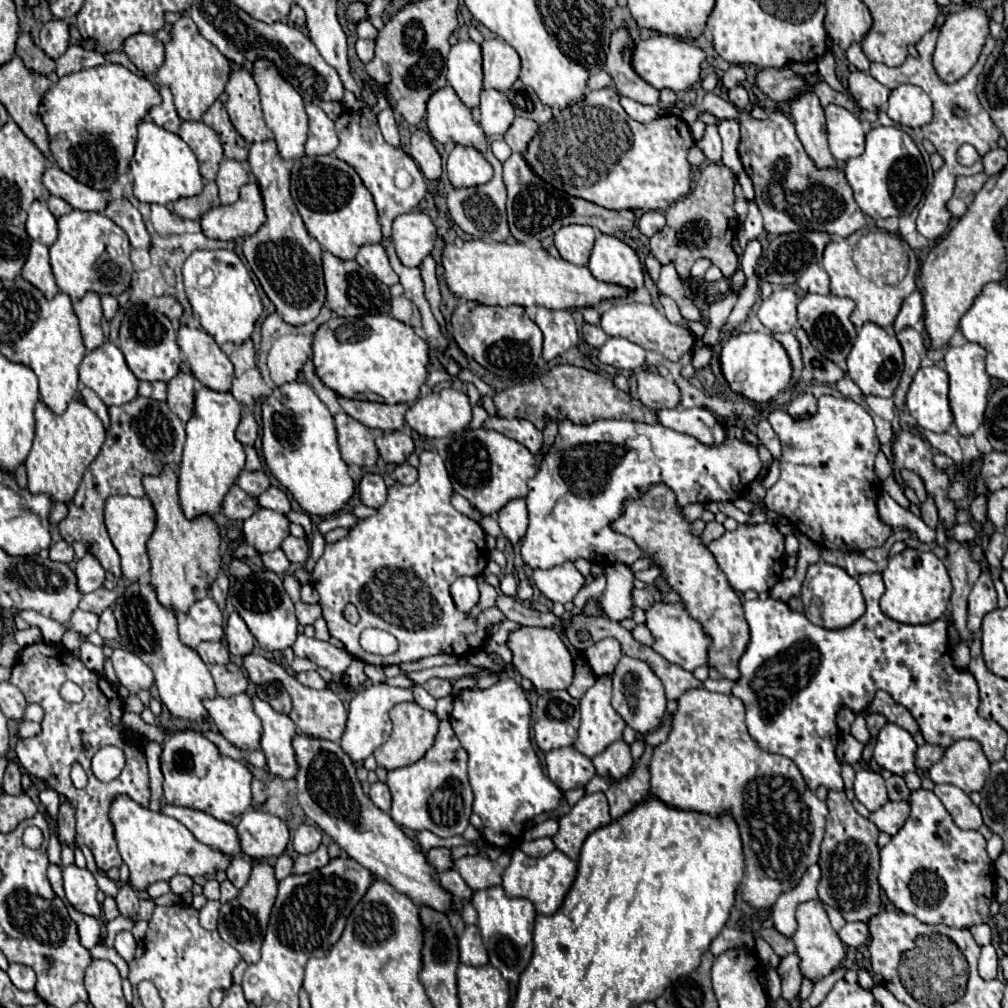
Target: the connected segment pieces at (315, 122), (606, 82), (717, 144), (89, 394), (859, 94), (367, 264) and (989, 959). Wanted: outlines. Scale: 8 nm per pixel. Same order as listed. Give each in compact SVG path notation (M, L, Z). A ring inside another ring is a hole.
M308 104L308 142L306 142L306 156L324 156L332 154L338 146L338 134L334 128L334 122L324 114L322 108Z
M600 70L600 72L592 74L587 82L588 87L593 90L609 87L611 84L612 78L604 70Z
M710 124L706 128L706 134L702 140L696 142L698 148L702 148L702 152L706 154L706 158L714 164L718 164L722 160L722 140L720 140L720 134L718 134L718 128L714 124Z
M82 388L80 390L80 394L84 396L85 403L91 410L94 410L100 418L102 418L102 422L104 422L104 428L106 428L106 432L108 432L108 426L110 426L110 420L108 420L108 412L106 412L106 406L96 398L96 394L93 390L88 390L88 388Z
M854 70L850 74L848 90L852 92L852 96L860 102L860 106L864 110L884 108L886 100L888 100L888 94L890 94L890 90L884 84L874 80L868 72L860 72L860 70Z
M368 244L362 246L360 252L356 254L356 262L368 270L370 274L374 274L380 282L384 282L386 286L394 286L398 282L396 272L390 268L388 264L388 256L382 248L382 244Z
M992 944L982 946L982 954L980 954L980 960L978 960L978 974L982 978L994 978L996 970L998 970L998 952L996 952L996 948Z

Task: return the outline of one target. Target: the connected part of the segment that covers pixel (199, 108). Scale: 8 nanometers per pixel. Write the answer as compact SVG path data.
M180 16L170 28L170 36L170 42L164 46L164 64L156 72L156 84L168 86L172 90L174 106L182 120L200 120L212 102L224 92L230 78L230 62L212 42L208 42L198 32L190 16Z

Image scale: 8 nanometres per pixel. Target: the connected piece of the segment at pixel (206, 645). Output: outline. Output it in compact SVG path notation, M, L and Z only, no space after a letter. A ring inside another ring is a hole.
M200 642L196 650L206 664L228 664L230 662L228 648L222 642Z

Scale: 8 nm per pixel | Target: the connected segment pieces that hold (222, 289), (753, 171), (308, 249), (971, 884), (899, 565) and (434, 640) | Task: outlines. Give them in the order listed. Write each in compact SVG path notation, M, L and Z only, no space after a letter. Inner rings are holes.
M194 250L182 266L182 276L194 316L218 344L244 344L252 336L254 324L262 314L262 302L244 262L234 250Z
M780 110L772 112L766 120L756 120L750 114L740 114L740 132L742 138L738 144L738 154L746 174L754 184L754 200L764 216L766 232L788 234L814 230L846 238L868 224L866 214L856 204L852 188L844 178L844 170L840 166L818 168L798 140L794 122Z
M274 140L254 142L250 146L248 168L260 186L266 210L266 222L260 226L256 234L246 238L242 252L252 272L260 280L266 296L274 302L276 310L280 312L280 316L286 322L298 326L314 320L320 308L324 306L324 274L322 274L322 248L308 234L290 196L292 164L294 162L284 162L276 154Z
M916 790L910 794L912 812L904 826L892 836L890 844L880 850L878 882L884 888L890 902L908 914L914 914L924 924L944 924L954 928L972 928L976 924L990 922L990 904L994 900L994 862L986 854L986 840L978 830L962 830L954 824L944 804L932 790Z
M904 550L902 554L890 558L882 576L886 592L880 598L880 606L892 620L902 624L930 624L946 614L952 596L952 582L944 562L934 552Z
M424 450L420 454L418 472L420 476L412 486L402 486L398 482L390 486L386 504L380 506L374 516L358 520L356 526L350 528L346 538L334 544L326 544L322 558L316 562L312 570L312 586L320 594L320 606L324 610L330 634L344 644L344 648L348 650L348 654L352 654L352 658L372 666L414 662L436 654L452 654L458 658L476 654L486 644L488 630L494 624L506 620L502 612L492 612L492 618L472 618L470 614L464 614L454 606L454 600L450 596L450 584L458 576L478 576L484 570L488 558L484 530L480 528L478 522L460 514L452 506L450 500L454 490L444 460L438 456L438 452ZM346 604L354 604L360 612L360 622L354 626L342 616ZM366 628L380 628L390 632L398 640L398 650L392 656L368 654L366 650L362 650L358 640L360 632Z

